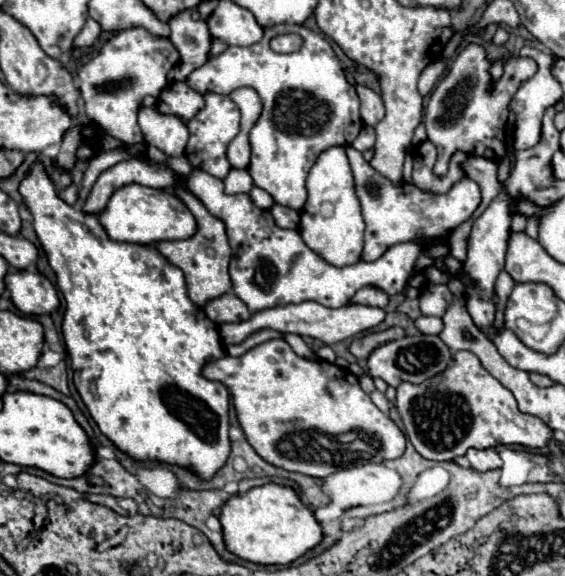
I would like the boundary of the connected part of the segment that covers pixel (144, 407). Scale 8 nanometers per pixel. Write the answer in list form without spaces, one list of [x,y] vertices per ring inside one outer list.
[[[34,162],[30,166],[30,170],[28,170],[26,178],[20,182],[18,190],[20,190],[24,206],[28,206],[30,214],[32,214],[32,226],[36,226],[36,234],[38,234],[38,240],[40,240],[44,252],[46,252],[46,258],[52,264],[52,270],[56,272],[58,288],[60,288],[64,300],[68,302],[68,310],[64,310],[64,320],[62,320],[62,334],[64,334],[66,350],[68,350],[70,364],[74,370],[74,386],[76,386],[76,390],[80,390],[80,396],[82,396],[90,416],[98,424],[100,432],[106,434],[122,452],[130,454],[136,460],[160,460],[160,462],[178,464],[178,466],[192,466],[192,470],[198,472],[204,480],[210,480],[226,464],[228,454],[230,454],[230,438],[228,438],[230,392],[222,382],[204,378],[202,368],[210,360],[224,358],[226,352],[224,352],[224,342],[220,338],[218,326],[206,316],[206,312],[200,306],[194,306],[190,302],[190,298],[186,294],[186,282],[184,282],[182,270],[172,266],[152,244],[150,246],[146,246],[146,244],[124,244],[124,242],[110,240],[94,214],[86,214],[82,210],[76,210],[74,206],[66,204],[58,196],[56,186],[54,186],[52,178],[48,176],[42,162]]]

